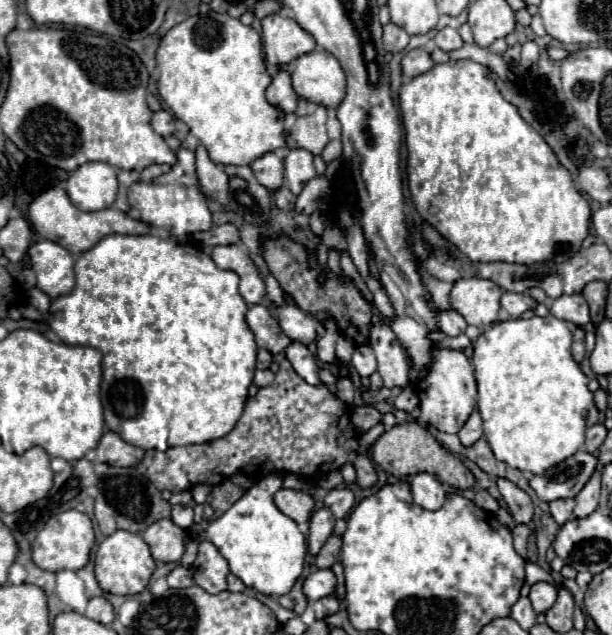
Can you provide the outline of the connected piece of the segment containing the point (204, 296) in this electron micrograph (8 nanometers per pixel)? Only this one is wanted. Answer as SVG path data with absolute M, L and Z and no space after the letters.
M109 235L101 239L93 249L81 253L75 263L75 287L71 293L57 297L51 301L49 307L49 329L67 345L87 345L95 347L103 353L103 381L101 381L101 401L103 401L103 413L105 413L105 423L111 431L115 431L123 441L139 447L139 449L157 449L157 451L167 451L169 447L177 445L201 445L209 443L213 439L219 439L227 435L237 419L243 413L245 399L247 399L247 389L253 383L253 373L255 373L255 359L257 359L257 345L253 339L251 329L245 323L245 313L247 313L247 303L239 295L239 277L233 271L223 271L219 269L213 259L199 251L197 247L171 241L171 239L161 239L155 235Z

